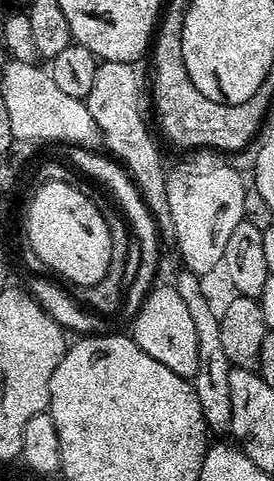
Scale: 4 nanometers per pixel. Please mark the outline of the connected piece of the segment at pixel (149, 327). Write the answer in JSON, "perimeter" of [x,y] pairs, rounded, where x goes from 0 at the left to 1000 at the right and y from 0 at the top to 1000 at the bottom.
{"perimeter":[[[639,593],[558,595],[518,626],[515,638],[478,657],[474,667],[482,667],[474,703],[518,728],[547,734],[547,742],[562,742],[562,751],[606,759],[606,767],[620,767],[620,775],[650,775],[650,784],[668,788],[697,790],[715,782],[723,775],[723,701],[708,692],[708,665],[693,661],[693,642],[679,642],[679,626],[664,626],[664,617],[650,617],[650,601]]]}

